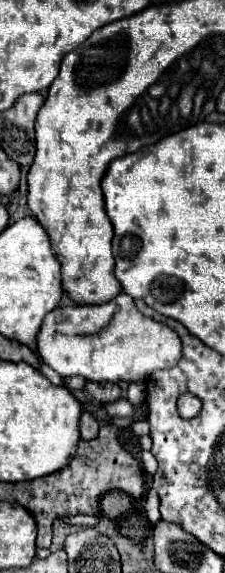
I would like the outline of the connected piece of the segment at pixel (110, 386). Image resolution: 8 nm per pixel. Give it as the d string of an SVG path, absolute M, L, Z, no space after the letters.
M88 381L86 383L86 391L94 399L98 399L100 403L108 403L108 401L120 399L120 387L114 385L114 383L92 383L92 381Z

